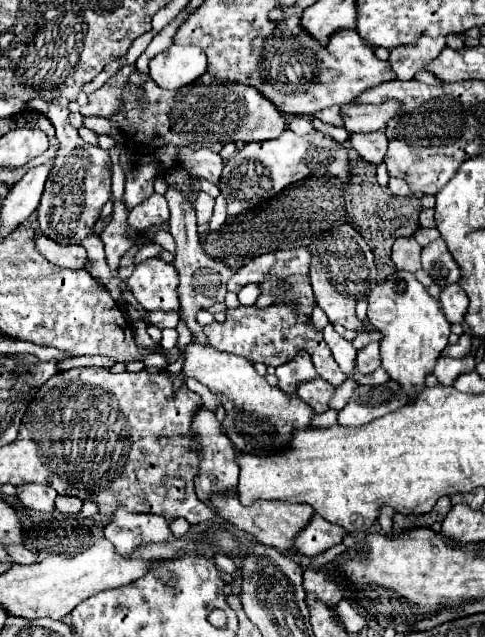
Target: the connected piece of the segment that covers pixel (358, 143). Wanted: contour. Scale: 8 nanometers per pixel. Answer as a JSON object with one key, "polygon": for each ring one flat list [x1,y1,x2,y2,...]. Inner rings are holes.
{"polygon":[[371,132,371,134,351,134,349,136,351,148,359,152,359,156,371,164,381,164,387,150,387,136,385,132]]}

